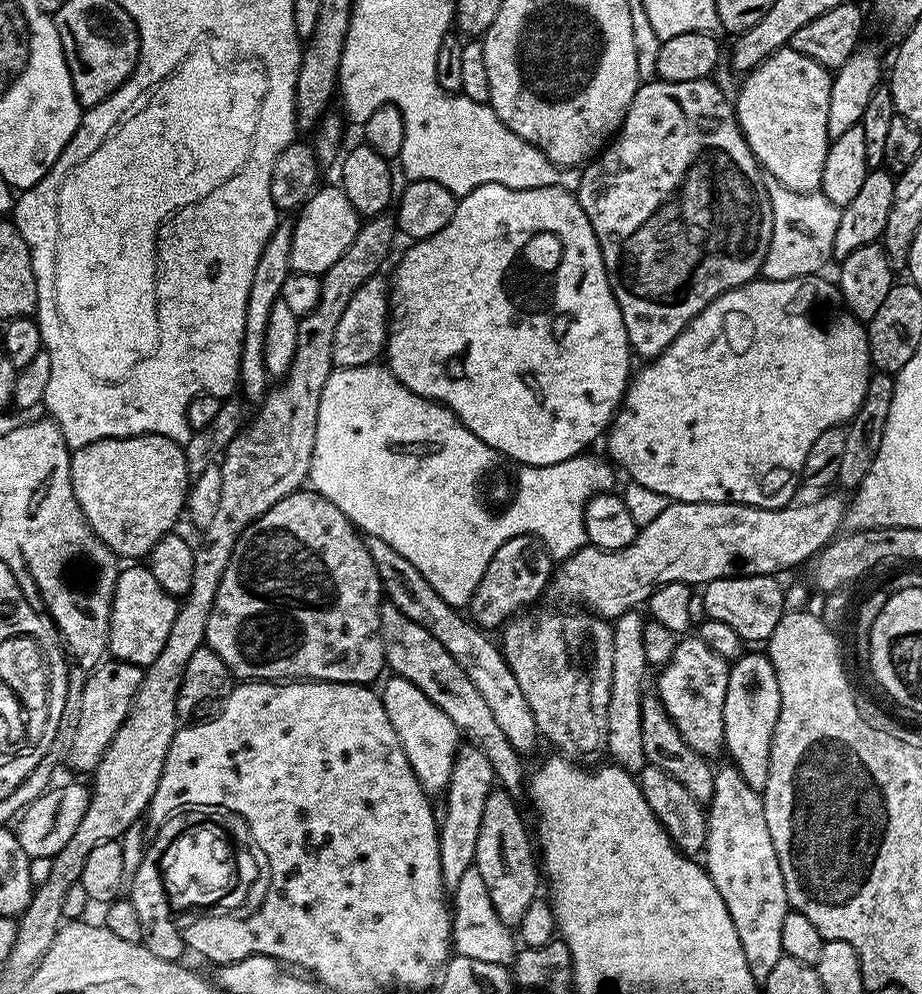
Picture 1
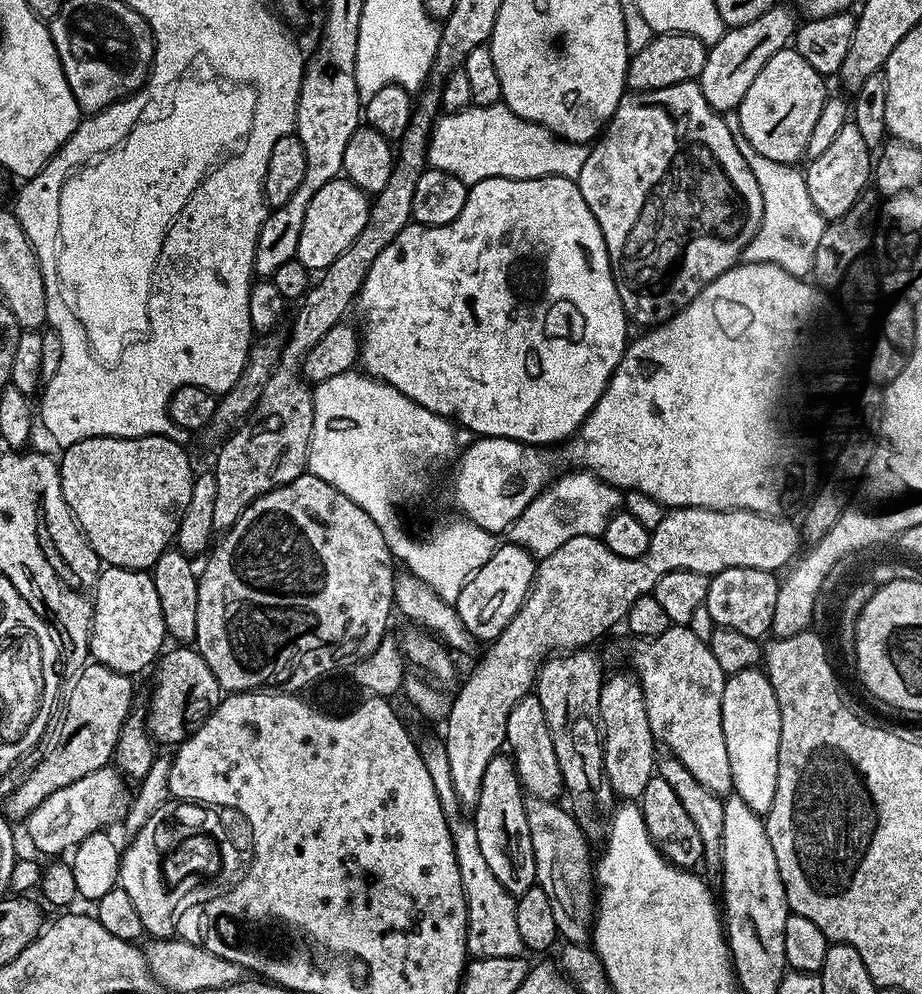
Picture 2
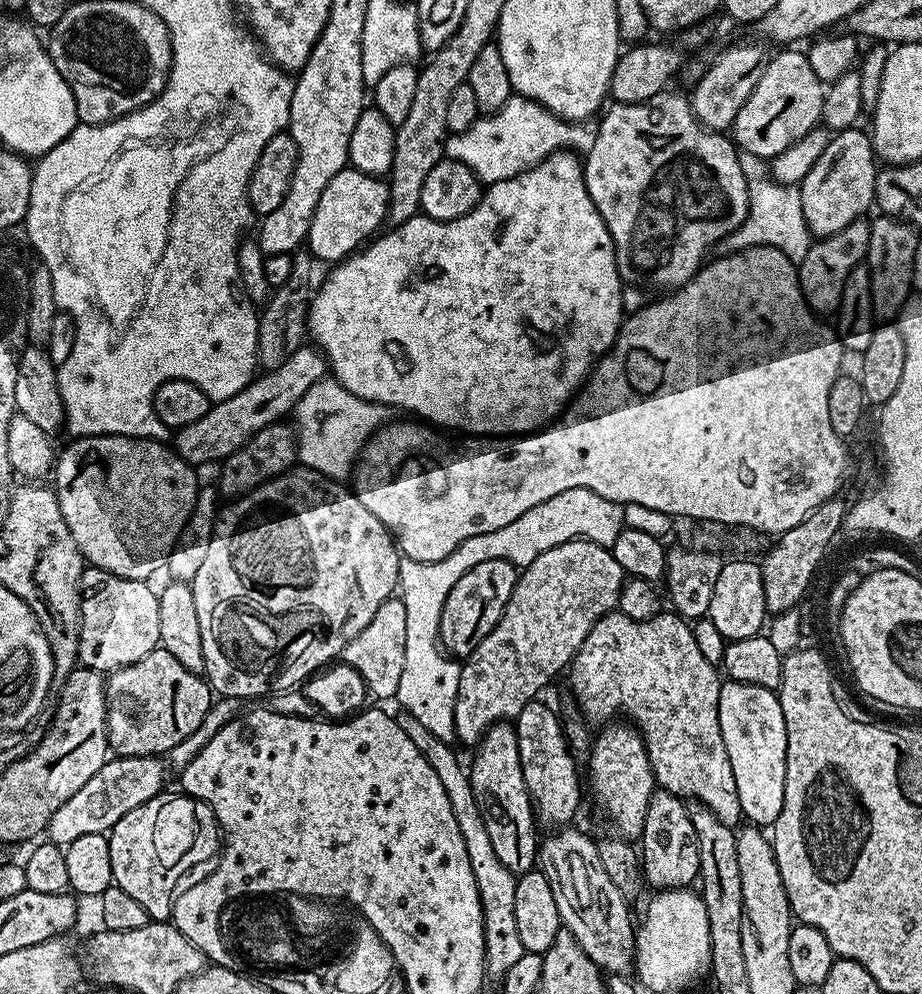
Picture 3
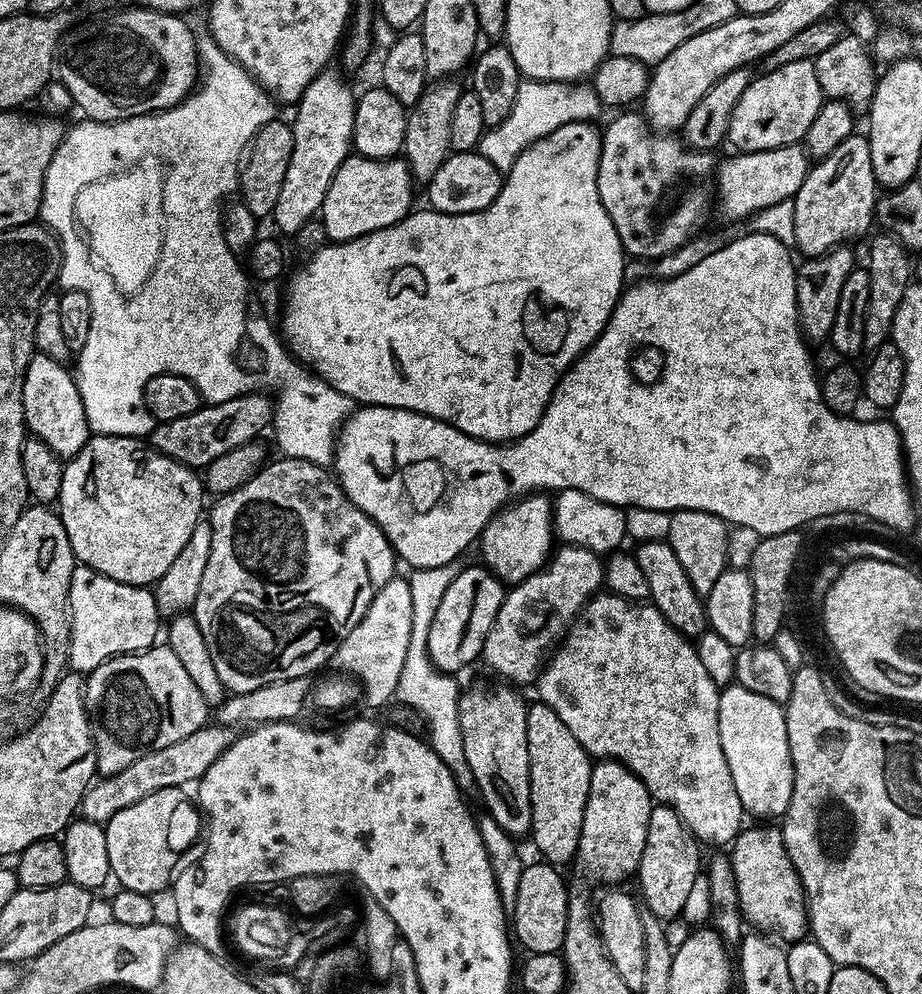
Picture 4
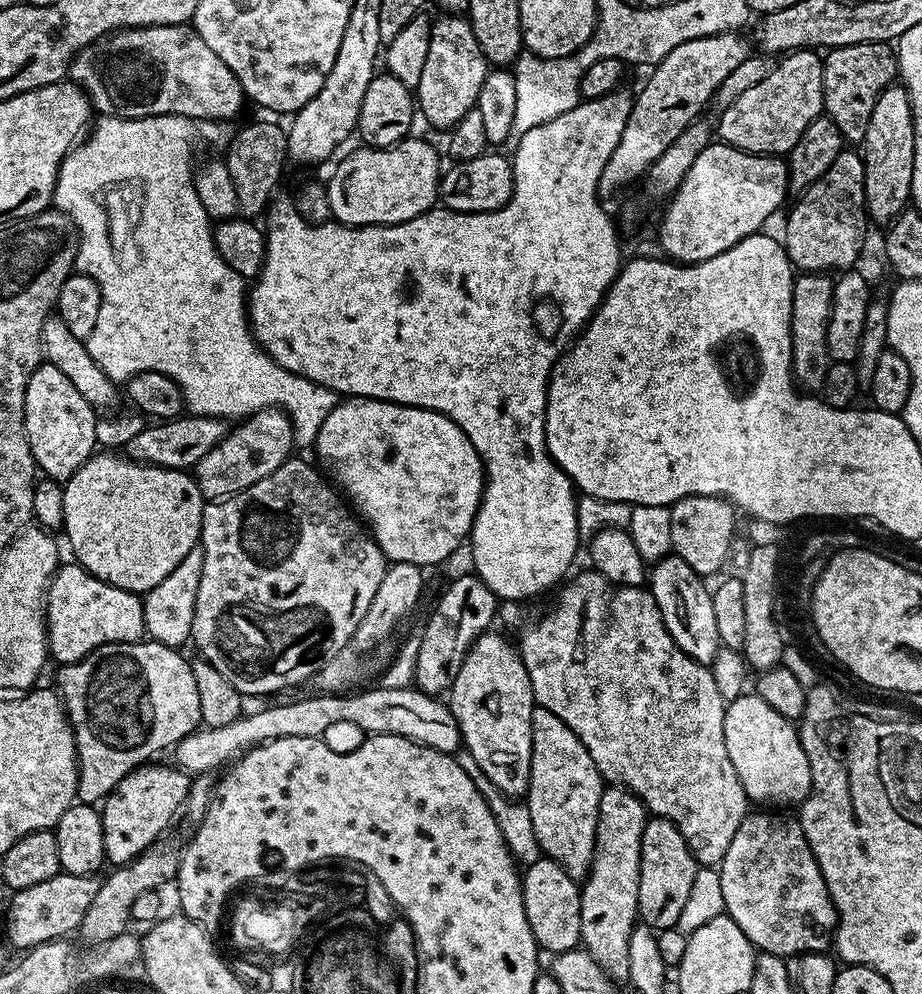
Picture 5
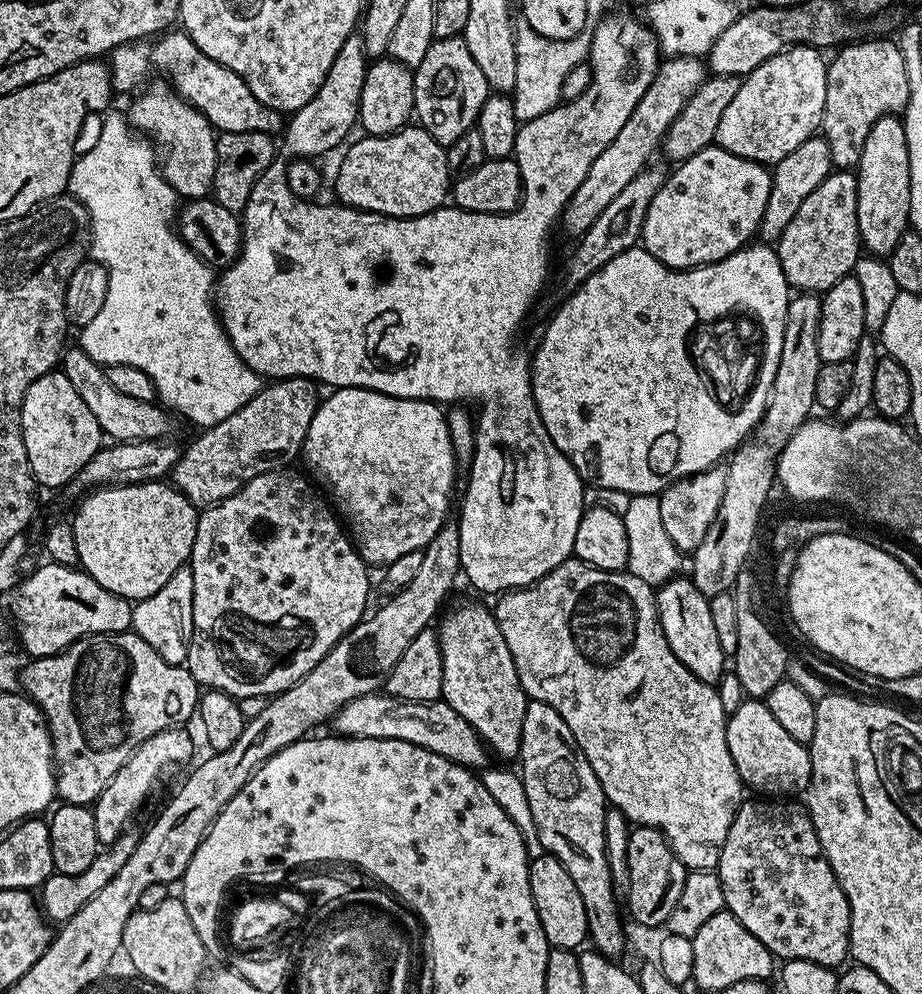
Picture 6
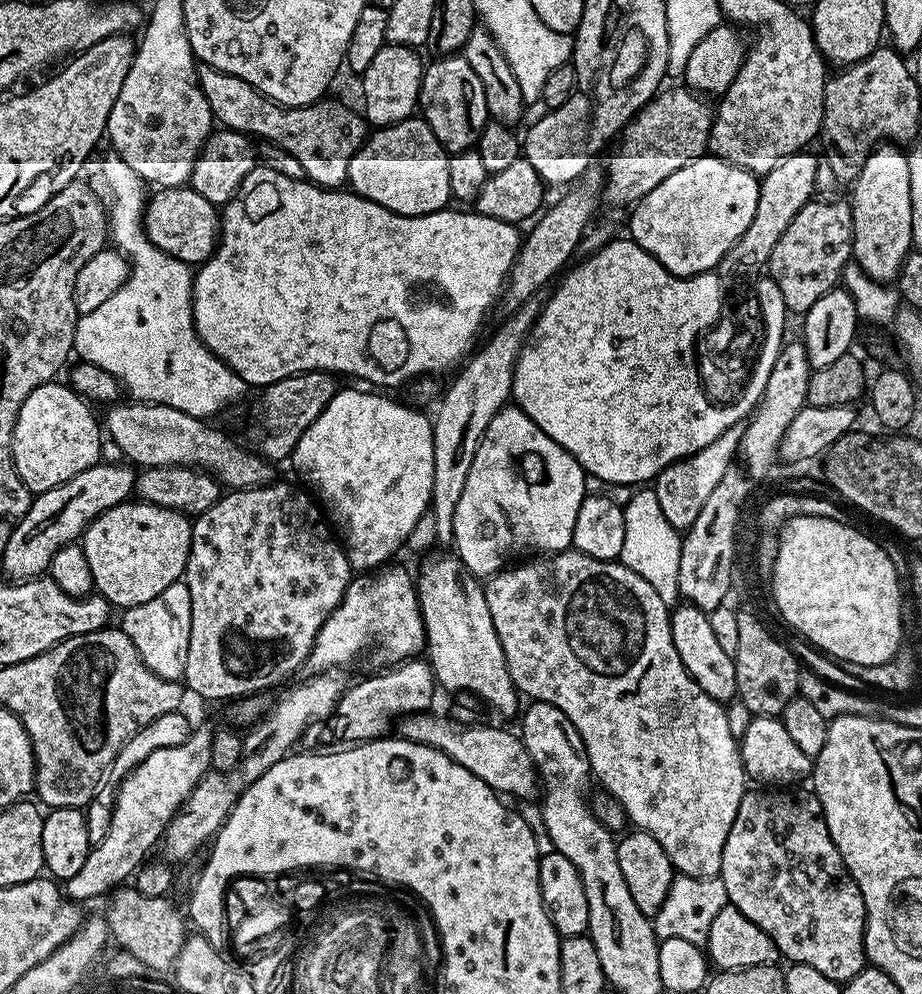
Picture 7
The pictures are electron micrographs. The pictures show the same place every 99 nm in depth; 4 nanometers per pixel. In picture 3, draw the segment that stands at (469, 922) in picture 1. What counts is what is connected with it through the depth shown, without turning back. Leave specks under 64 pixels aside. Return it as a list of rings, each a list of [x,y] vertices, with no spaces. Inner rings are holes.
[[[399,709],[394,716],[407,734],[407,737],[419,748],[431,768],[438,775],[442,782],[443,789],[446,790],[450,798],[451,809],[454,810],[455,821],[458,822],[459,832],[466,842],[467,856],[470,858],[471,869],[474,870],[476,885],[479,888],[479,898],[483,908],[483,928],[484,928],[484,953],[487,973],[492,977],[505,977],[511,966],[518,962],[525,954],[522,940],[519,937],[517,922],[514,917],[515,891],[517,890],[517,875],[512,873],[503,864],[498,854],[494,851],[494,846],[490,841],[490,834],[486,831],[485,815],[480,809],[480,804],[473,793],[471,777],[464,770],[455,754],[452,746],[442,739],[438,739],[430,730],[419,722],[418,718],[410,714],[409,711]]]

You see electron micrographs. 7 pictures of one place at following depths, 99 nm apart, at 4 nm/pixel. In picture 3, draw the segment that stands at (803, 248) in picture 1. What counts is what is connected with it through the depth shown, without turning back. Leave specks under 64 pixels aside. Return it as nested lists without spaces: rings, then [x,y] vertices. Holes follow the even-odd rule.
[[[741,151],[740,165],[748,187],[748,213],[742,226],[738,226],[738,230],[724,236],[714,245],[715,255],[731,256],[732,253],[747,248],[770,246],[774,250],[782,250],[782,254],[786,254],[786,258],[790,258],[793,262],[806,258],[814,237],[806,226],[806,214],[802,214],[799,187],[795,184],[783,184],[774,179],[763,156]]]

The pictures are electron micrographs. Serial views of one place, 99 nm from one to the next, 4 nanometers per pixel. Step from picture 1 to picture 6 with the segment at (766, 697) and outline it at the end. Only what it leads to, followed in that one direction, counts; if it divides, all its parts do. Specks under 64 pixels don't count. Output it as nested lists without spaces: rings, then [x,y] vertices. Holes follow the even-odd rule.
[[[756,698],[745,699],[738,710],[728,717],[726,742],[730,746],[730,758],[734,758],[741,780],[753,793],[767,794],[772,798],[783,797],[783,792],[803,793],[808,787],[812,763],[808,749],[799,744],[770,714],[767,703]]]

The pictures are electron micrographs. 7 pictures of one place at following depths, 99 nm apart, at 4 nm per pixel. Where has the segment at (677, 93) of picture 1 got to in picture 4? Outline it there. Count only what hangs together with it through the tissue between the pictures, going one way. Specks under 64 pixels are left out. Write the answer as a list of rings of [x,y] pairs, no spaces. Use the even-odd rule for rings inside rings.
[[[624,110],[603,129],[600,141],[602,154],[598,158],[598,198],[614,222],[620,241],[629,257],[650,261],[678,250],[693,239],[708,220],[708,211],[714,208],[714,173],[718,167],[712,152],[689,148],[676,134],[653,131],[639,111]]]

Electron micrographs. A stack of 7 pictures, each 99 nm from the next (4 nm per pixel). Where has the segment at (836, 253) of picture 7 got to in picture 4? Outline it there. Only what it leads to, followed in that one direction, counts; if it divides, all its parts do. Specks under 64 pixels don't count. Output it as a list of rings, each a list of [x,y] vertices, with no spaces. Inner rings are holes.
[[[853,134],[844,142],[839,142],[826,157],[817,159],[791,199],[795,247],[800,248],[801,257],[820,256],[831,248],[852,242],[848,240],[867,237],[868,227],[874,224],[877,195],[878,185],[870,162],[867,135]]]

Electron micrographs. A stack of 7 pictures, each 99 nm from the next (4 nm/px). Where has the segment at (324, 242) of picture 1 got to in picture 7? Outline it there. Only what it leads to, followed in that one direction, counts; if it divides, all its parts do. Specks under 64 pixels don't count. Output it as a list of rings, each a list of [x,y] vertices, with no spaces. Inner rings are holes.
[[[422,118],[399,120],[397,124],[377,127],[365,139],[362,147],[350,158],[347,187],[356,195],[400,216],[421,216],[449,207],[450,190],[449,153],[434,138],[434,130]]]

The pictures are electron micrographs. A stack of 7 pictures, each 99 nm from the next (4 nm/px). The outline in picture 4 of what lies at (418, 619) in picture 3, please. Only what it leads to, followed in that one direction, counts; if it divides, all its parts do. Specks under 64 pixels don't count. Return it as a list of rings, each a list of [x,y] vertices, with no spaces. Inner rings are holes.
[[[455,563],[443,564],[437,568],[421,568],[407,577],[413,606],[413,630],[410,633],[409,653],[403,663],[395,693],[395,699],[403,707],[416,712],[428,723],[427,743],[442,758],[442,762],[450,770],[454,782],[465,797],[479,797],[478,782],[474,778],[474,770],[470,770],[470,762],[466,762],[466,746],[462,742],[462,726],[460,725],[460,698],[462,687],[455,675],[439,672],[428,653],[428,635],[434,622],[434,614],[438,614],[438,602],[442,602],[442,594],[454,582],[458,568]]]

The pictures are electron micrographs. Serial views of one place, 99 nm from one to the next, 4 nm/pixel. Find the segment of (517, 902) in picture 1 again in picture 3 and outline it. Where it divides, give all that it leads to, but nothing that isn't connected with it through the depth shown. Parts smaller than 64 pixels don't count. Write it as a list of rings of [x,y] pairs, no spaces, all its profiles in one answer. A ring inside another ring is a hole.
[[[508,722],[493,724],[488,733],[480,739],[475,752],[472,768],[470,766],[472,788],[485,815],[486,831],[490,834],[494,851],[512,873],[533,871],[538,860],[538,820],[534,815],[532,798],[528,795],[526,778],[522,774],[515,727]]]

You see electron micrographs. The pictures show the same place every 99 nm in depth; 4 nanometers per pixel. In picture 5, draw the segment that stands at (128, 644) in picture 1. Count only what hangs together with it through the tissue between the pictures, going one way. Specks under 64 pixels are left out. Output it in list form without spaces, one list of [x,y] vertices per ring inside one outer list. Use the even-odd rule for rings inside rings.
[[[75,562],[61,563],[48,586],[46,597],[48,638],[55,659],[57,656],[61,665],[73,664],[104,644],[135,644],[145,639],[143,604],[143,599],[137,593],[127,592],[118,586],[107,584],[105,580],[91,576],[86,569]]]

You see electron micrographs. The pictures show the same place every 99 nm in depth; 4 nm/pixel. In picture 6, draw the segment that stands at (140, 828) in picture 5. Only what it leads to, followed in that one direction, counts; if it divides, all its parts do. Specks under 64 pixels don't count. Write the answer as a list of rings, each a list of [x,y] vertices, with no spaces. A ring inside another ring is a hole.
[[[177,726],[167,728],[154,738],[146,738],[142,746],[138,746],[126,758],[126,762],[118,770],[115,780],[111,780],[106,790],[102,790],[100,797],[96,799],[92,808],[94,814],[94,830],[98,830],[98,842],[102,846],[113,844],[117,836],[121,836],[129,827],[128,824],[136,816],[136,811],[143,806],[144,802],[140,796],[151,794],[151,788],[155,786],[156,779],[167,770],[171,764],[184,764],[188,756],[196,752],[196,744],[192,741],[192,736],[187,732],[187,727]]]

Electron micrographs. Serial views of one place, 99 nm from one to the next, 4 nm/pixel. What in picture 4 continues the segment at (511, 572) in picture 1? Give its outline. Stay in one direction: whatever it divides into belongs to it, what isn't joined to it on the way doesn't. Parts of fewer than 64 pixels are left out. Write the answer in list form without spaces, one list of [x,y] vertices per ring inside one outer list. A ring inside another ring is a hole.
[[[461,567],[457,571],[454,582],[450,582],[446,594],[442,594],[442,602],[438,602],[438,614],[434,614],[434,622],[430,626],[430,634],[428,635],[428,653],[439,672],[460,674],[467,664],[472,664],[475,660],[477,663],[481,659],[486,634],[490,634],[490,626],[494,626],[494,618],[504,601],[505,585],[493,572],[489,572],[487,567],[479,567]]]

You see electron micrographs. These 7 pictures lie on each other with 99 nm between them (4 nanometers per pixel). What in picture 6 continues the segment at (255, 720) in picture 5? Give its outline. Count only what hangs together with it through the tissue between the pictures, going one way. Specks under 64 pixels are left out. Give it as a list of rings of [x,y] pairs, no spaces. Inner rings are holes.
[[[383,691],[371,692],[368,696],[354,698],[346,702],[332,717],[331,731],[344,738],[382,738],[384,741],[401,740],[414,746],[422,746],[434,754],[442,754],[450,762],[462,765],[469,770],[485,767],[489,753],[480,735],[448,704],[433,702],[419,704],[409,700],[399,700]]]

